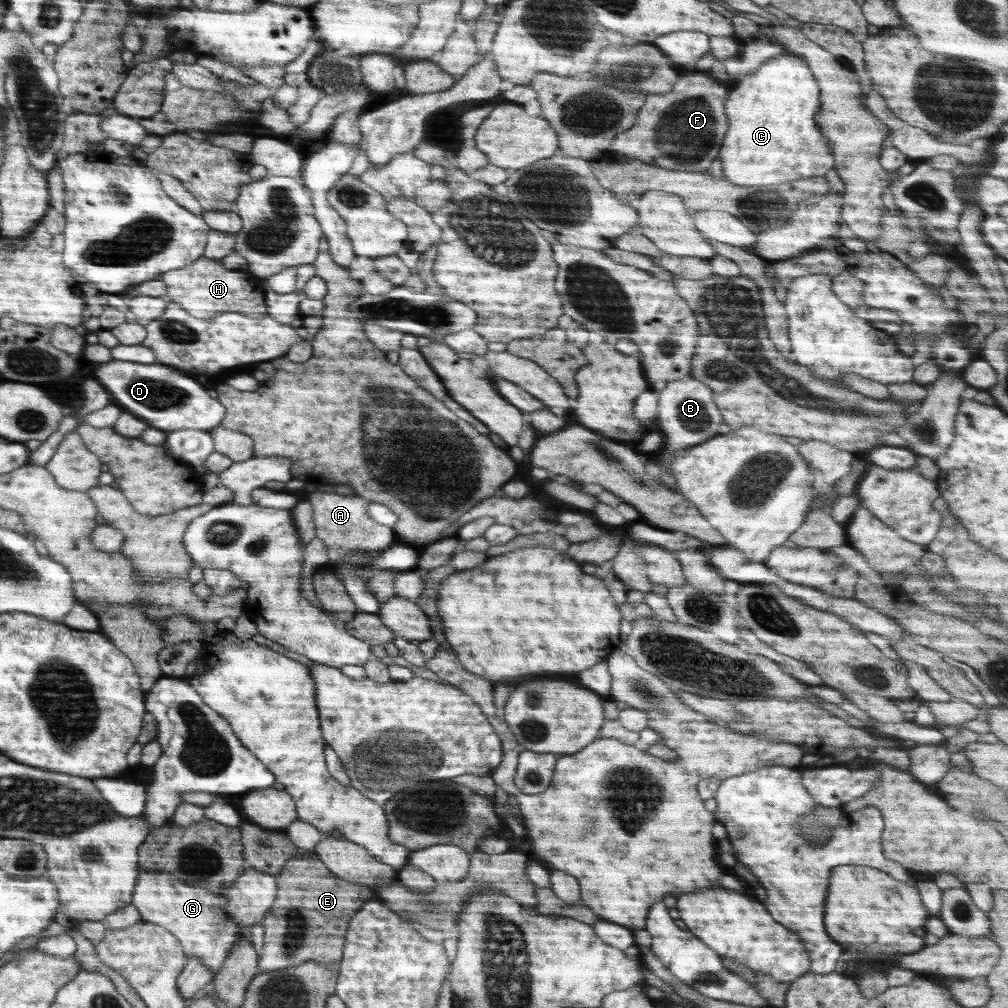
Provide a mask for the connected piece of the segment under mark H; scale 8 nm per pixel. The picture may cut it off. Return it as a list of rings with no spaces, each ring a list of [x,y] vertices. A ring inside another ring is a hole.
[[[202,256],[184,268],[166,272],[162,280],[168,286],[170,300],[178,302],[182,308],[198,318],[212,318],[218,312],[240,312],[252,318],[260,318],[262,312],[266,314],[264,279],[254,276],[246,269],[226,269],[220,260]]]

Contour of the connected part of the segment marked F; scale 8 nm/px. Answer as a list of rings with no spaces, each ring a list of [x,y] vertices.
[[[704,72],[680,76],[670,92],[645,98],[632,127],[613,138],[610,150],[665,169],[708,171],[728,130],[724,110],[729,91],[724,82]]]

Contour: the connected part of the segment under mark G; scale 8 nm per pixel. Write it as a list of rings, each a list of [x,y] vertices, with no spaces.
[[[248,867],[230,888],[221,893],[172,880],[170,874],[164,872],[154,874],[142,870],[141,878],[131,902],[140,911],[141,920],[165,928],[178,939],[187,959],[192,956],[199,958],[214,975],[238,937],[254,924],[265,924],[265,915],[273,905],[277,892],[276,877]]]

